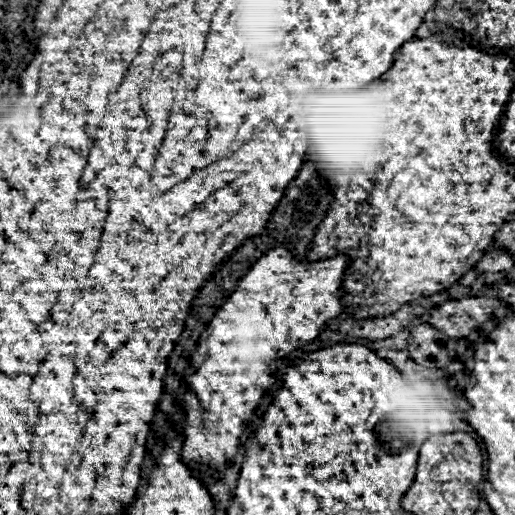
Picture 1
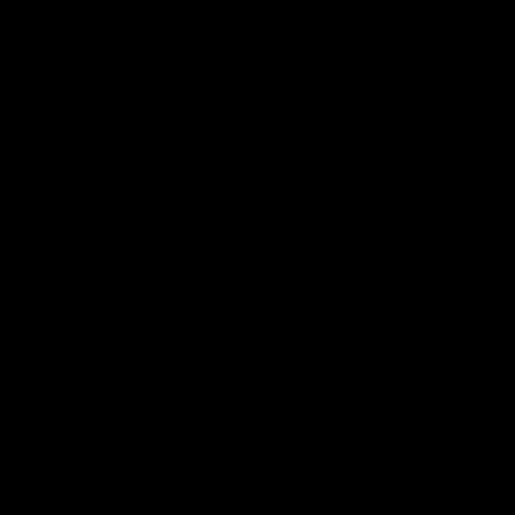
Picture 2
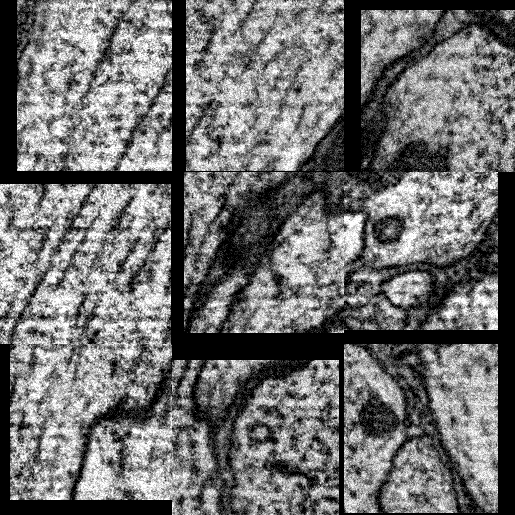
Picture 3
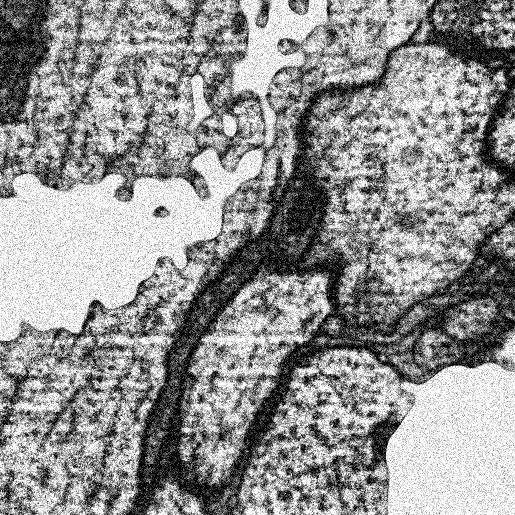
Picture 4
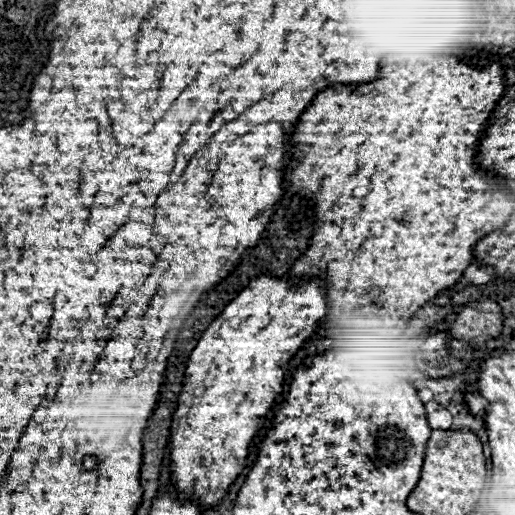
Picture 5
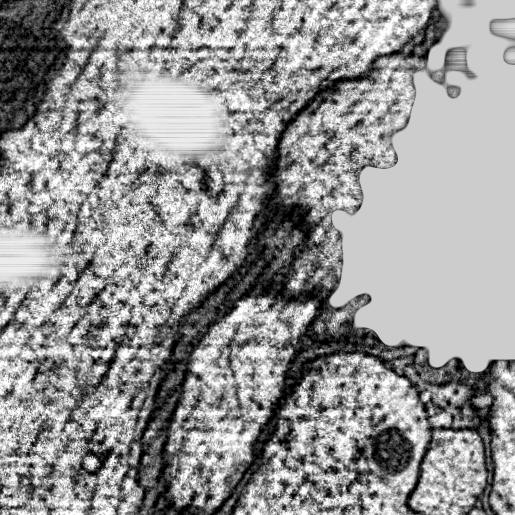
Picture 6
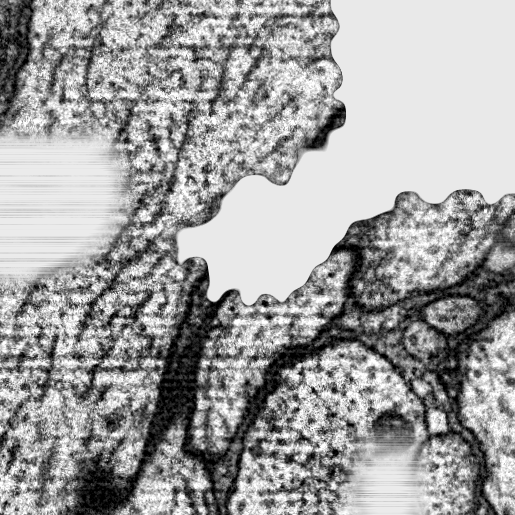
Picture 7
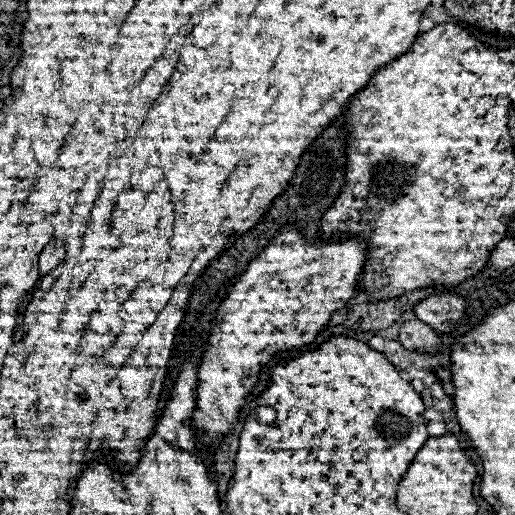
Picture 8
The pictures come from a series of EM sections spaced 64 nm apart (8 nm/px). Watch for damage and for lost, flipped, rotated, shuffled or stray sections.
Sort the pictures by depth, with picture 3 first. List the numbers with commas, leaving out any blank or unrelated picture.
3, 8, 7, 1, 4, 5, 6

